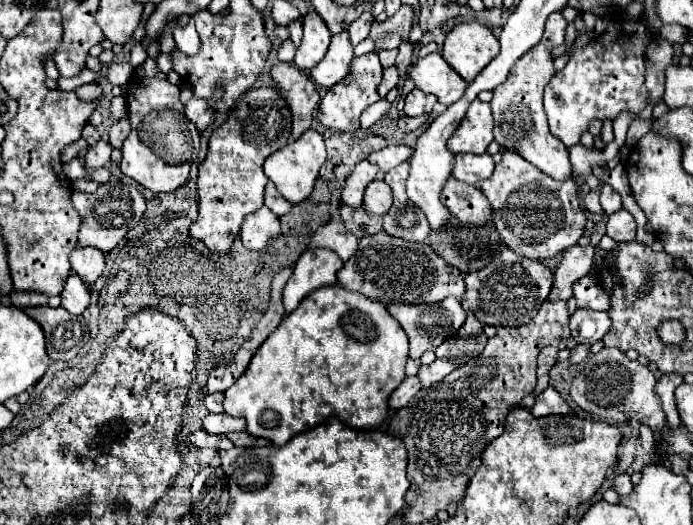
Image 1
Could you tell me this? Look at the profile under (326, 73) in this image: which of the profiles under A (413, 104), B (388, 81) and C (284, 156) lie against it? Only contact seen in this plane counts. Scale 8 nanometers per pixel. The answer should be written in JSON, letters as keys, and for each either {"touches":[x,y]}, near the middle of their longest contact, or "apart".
{"A":"apart","B":"apart","C":"apart"}

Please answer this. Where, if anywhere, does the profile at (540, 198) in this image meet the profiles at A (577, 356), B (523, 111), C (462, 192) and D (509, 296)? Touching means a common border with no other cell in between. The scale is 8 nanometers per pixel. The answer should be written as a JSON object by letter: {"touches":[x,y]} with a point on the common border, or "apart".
{"A":"apart","B":{"touches":[536,166]},"C":{"touches":[487,201]},"D":{"touches":[509,247]}}

